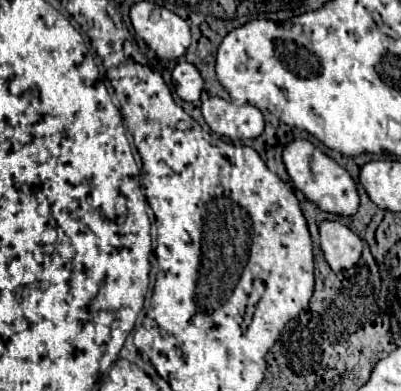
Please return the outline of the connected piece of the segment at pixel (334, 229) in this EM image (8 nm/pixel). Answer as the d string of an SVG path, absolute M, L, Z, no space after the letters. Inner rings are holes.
M323 221L319 225L321 251L333 271L353 267L363 251L361 239L339 221Z

